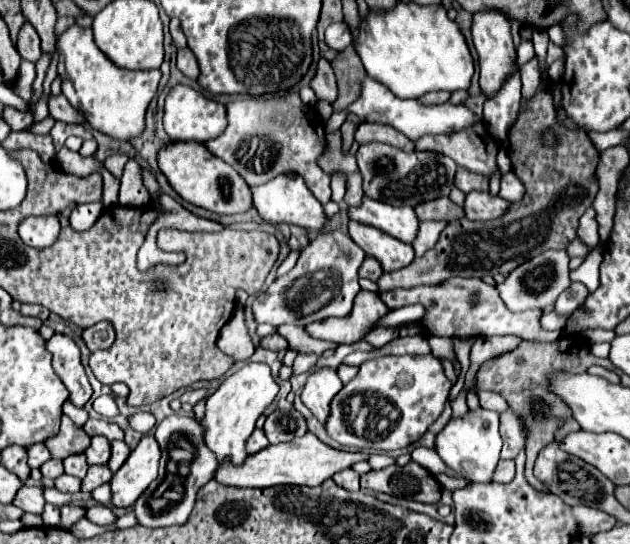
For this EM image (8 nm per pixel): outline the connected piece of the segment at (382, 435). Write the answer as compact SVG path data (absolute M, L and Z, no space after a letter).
M432 353L366 361L360 365L358 375L330 403L326 431L338 443L358 449L404 449L416 443L440 417L450 389L452 383Z

